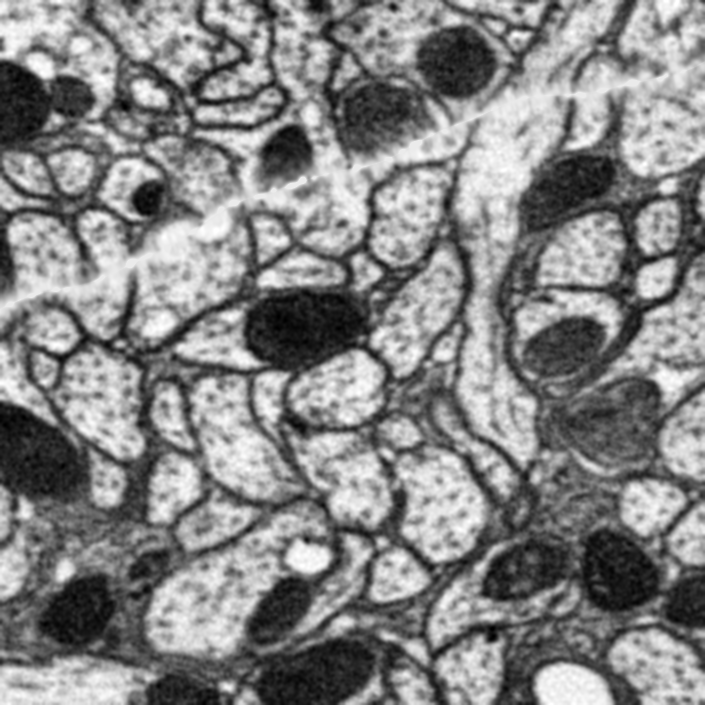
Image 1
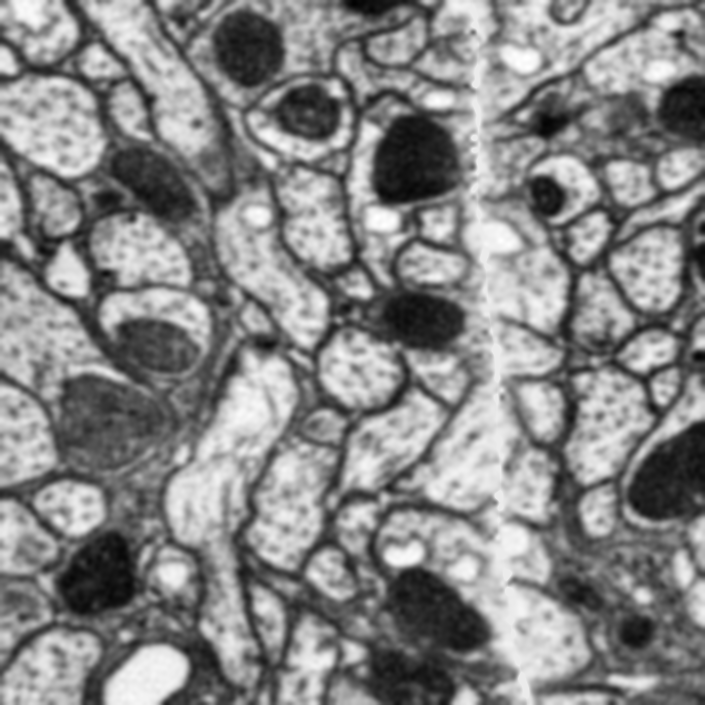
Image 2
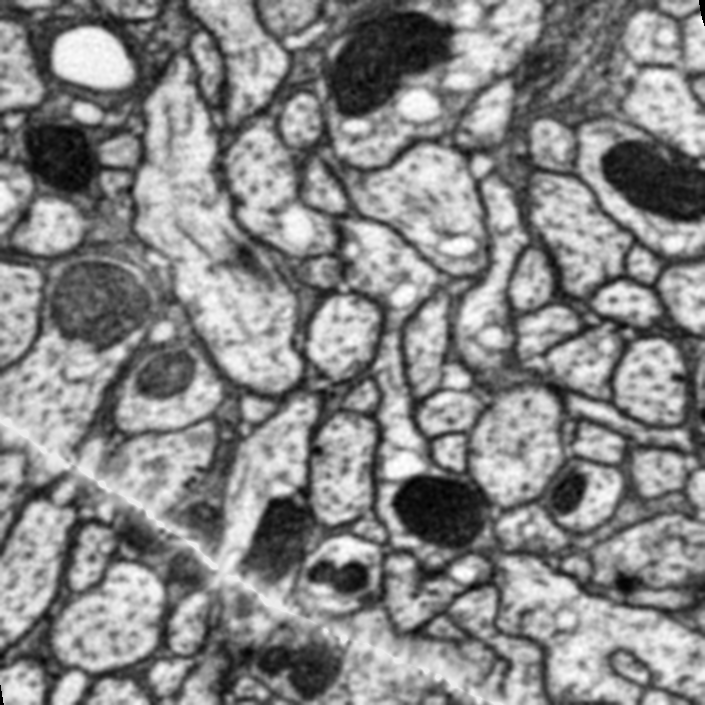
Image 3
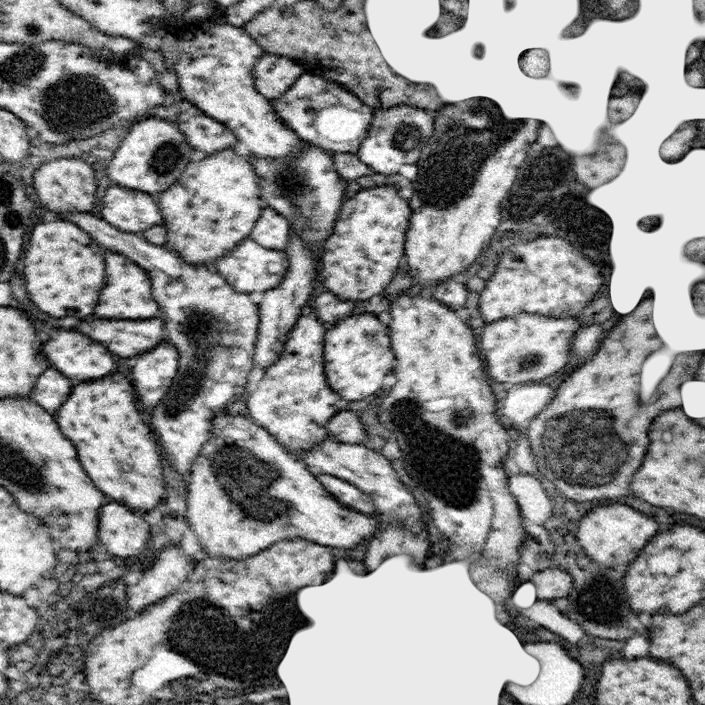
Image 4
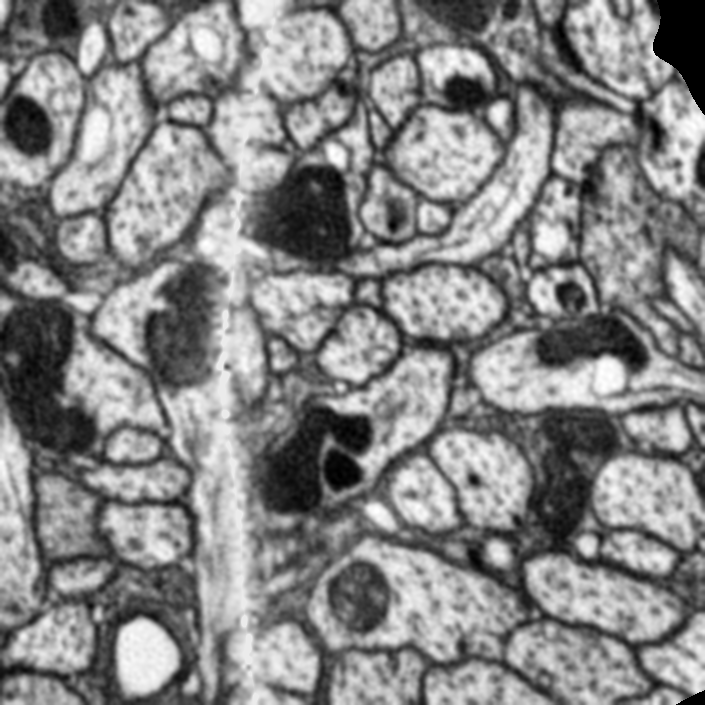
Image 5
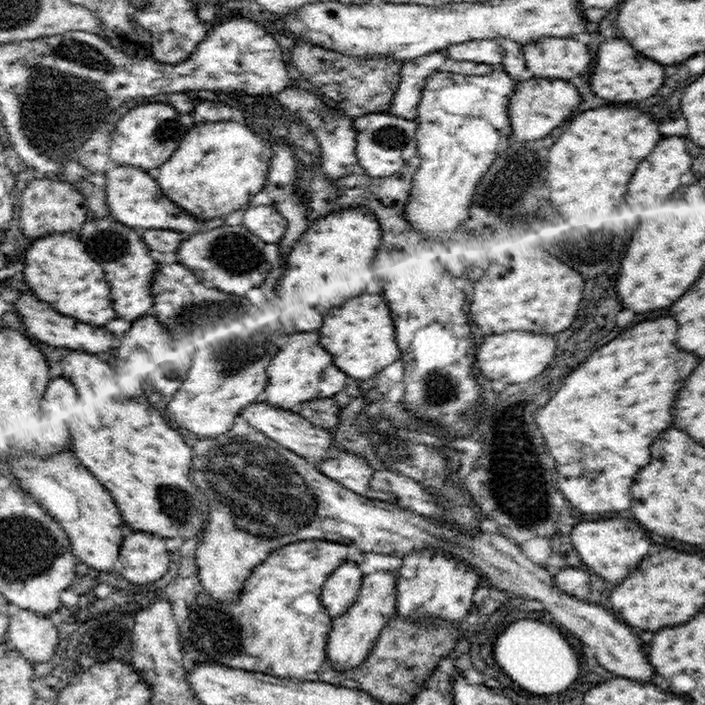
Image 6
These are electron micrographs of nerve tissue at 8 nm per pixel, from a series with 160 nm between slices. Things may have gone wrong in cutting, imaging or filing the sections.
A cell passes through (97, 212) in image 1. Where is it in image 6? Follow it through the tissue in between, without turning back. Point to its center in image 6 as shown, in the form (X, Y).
(133, 198)

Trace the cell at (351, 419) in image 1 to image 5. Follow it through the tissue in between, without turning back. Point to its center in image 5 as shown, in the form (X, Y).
(346, 355)

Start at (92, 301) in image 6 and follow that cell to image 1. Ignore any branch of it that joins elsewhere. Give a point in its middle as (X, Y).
(46, 255)

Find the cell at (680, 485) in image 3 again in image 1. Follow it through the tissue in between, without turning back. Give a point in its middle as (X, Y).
(74, 170)

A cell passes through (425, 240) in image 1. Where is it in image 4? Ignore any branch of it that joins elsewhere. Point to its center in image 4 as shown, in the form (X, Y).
(363, 256)

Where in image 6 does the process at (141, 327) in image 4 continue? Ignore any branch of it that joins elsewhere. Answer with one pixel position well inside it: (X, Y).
(48, 326)

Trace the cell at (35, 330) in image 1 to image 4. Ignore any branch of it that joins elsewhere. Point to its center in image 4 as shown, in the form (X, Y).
(79, 358)

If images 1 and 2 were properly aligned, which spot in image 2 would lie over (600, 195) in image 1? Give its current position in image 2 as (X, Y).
(111, 188)

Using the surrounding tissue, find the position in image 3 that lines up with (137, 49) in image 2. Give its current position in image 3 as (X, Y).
(201, 683)

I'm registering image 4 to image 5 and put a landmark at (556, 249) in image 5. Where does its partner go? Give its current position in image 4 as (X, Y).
(351, 127)

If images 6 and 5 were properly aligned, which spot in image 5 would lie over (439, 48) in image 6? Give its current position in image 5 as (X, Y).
(671, 301)

